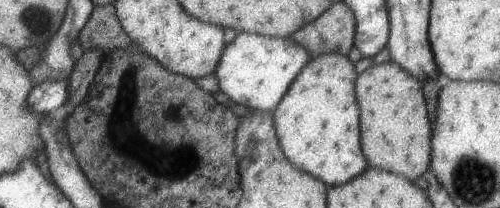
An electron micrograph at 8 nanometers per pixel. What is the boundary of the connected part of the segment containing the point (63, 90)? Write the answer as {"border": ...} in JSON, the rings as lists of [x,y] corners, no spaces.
{"border":[[[44,81],[32,86],[26,96],[26,106],[32,112],[47,114],[53,108],[60,106],[67,95],[66,81]]]}

